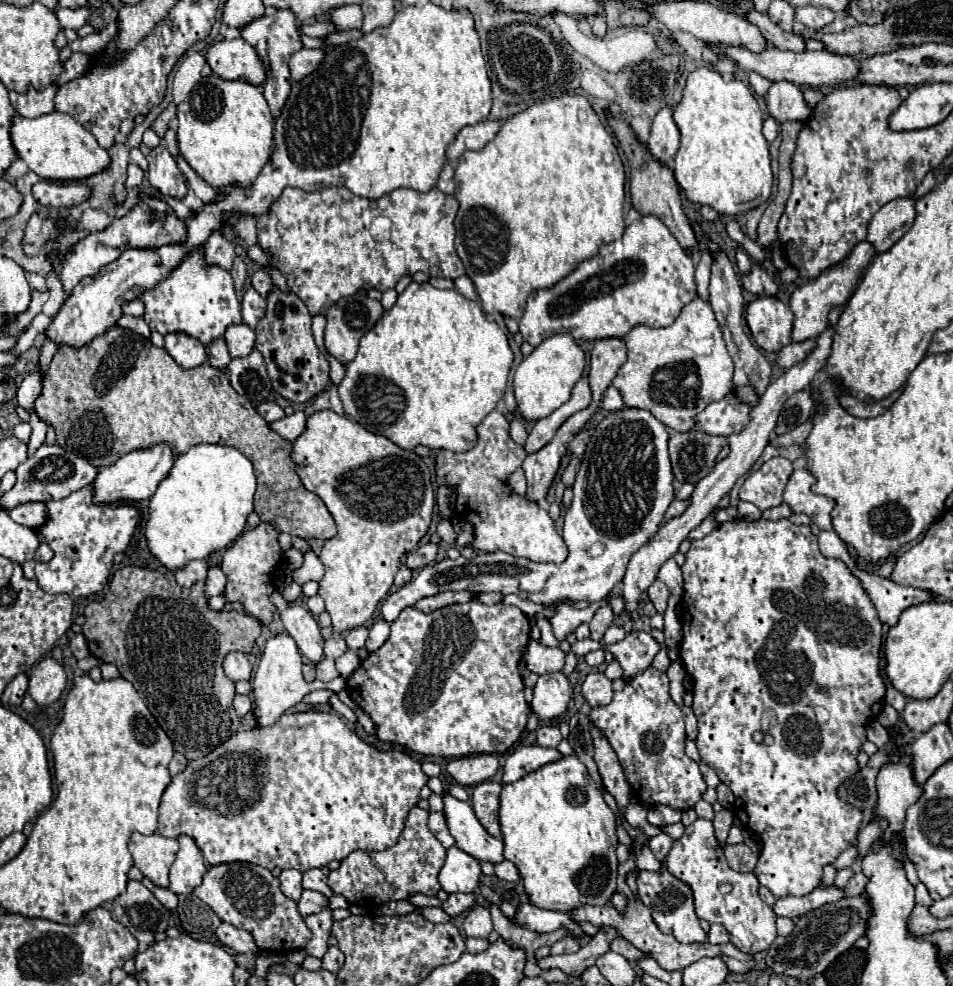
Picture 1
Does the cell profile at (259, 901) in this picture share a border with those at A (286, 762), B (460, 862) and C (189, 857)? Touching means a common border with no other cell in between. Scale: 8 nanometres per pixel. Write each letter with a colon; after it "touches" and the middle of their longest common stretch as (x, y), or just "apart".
A: touches (241, 861)
B: apart
C: touches (201, 881)

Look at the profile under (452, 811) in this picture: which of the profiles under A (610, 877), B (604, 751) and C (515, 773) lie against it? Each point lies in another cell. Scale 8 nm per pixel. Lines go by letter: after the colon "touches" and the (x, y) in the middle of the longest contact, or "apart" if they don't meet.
A: touches (503, 847)
B: apart
C: apart

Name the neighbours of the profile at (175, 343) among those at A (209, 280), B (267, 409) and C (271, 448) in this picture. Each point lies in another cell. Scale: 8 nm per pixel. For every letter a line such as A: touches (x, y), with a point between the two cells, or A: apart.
A: touches (188, 335)
B: apart
C: touches (178, 363)

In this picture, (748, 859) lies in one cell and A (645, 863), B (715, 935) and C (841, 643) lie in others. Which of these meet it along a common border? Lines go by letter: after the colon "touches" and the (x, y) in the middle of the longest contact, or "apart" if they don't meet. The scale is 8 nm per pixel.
A: apart
B: apart
C: touches (756, 864)

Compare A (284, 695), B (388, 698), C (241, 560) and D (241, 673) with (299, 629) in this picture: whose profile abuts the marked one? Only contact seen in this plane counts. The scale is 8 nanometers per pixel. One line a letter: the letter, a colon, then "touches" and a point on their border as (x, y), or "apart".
A: touches (296, 644)
B: apart
C: touches (270, 601)
D: apart

